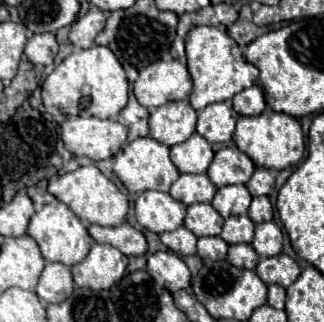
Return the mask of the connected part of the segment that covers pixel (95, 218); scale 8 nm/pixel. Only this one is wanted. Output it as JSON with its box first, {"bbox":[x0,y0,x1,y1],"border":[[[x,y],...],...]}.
{"bbox":[49,164,129,226],"border":[[[95,164],[81,166],[75,172],[67,172],[57,180],[49,182],[49,192],[63,204],[67,204],[83,222],[87,220],[99,226],[119,226],[121,222],[125,222],[129,208],[127,196],[107,176],[103,176]]]}

